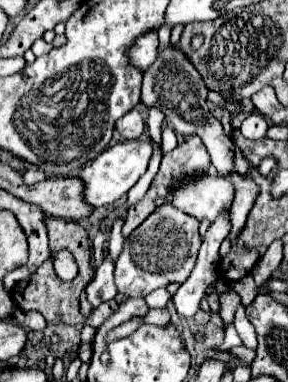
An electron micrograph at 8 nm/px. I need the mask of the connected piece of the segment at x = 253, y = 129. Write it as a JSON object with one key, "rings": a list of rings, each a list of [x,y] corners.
{"rings":[[[253,113],[253,115],[249,115],[245,121],[243,121],[243,125],[241,125],[241,135],[243,137],[247,137],[247,139],[263,139],[265,137],[265,133],[267,133],[267,121],[259,115],[259,113]]]}

